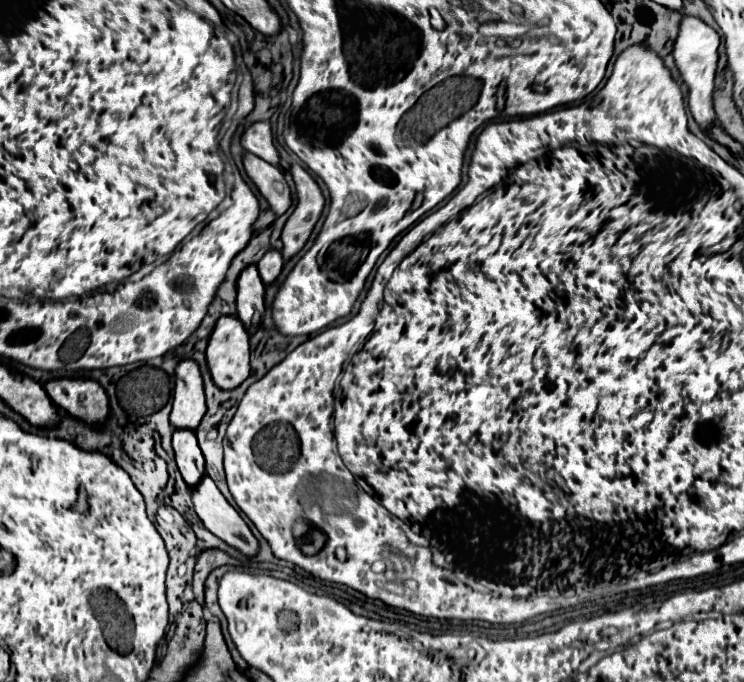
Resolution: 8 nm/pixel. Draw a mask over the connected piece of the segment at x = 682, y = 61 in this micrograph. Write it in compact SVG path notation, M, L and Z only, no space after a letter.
M682 14L680 32L674 42L674 60L688 86L688 108L702 130L708 130L716 122L712 92L714 92L714 76L716 76L716 64L718 64L718 44L720 44L720 36L716 34L716 30L712 30L706 22L702 22L696 16Z

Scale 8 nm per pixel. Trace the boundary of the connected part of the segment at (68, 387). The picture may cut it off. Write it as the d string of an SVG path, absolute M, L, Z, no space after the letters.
M54 378L44 384L44 390L54 404L88 424L102 424L110 414L108 396L96 380Z

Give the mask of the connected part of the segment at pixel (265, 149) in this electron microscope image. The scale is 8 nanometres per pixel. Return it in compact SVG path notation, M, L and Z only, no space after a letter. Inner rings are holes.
M254 122L246 126L240 136L240 144L244 150L260 156L262 160L273 165L279 164L279 155L272 144L272 132L268 122Z

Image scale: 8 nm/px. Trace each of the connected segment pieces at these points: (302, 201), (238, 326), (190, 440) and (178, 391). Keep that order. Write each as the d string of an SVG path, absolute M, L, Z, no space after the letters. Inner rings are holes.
M294 162L288 172L292 174L292 180L296 184L296 194L298 194L298 204L294 212L290 214L284 230L282 230L282 242L284 242L284 260L292 258L310 238L312 228L316 226L322 208L324 208L324 196L314 182L314 178L298 164Z
M222 316L212 330L206 348L208 368L214 382L228 390L250 376L248 332L236 316Z
M174 430L172 436L172 448L176 454L176 464L178 470L184 478L184 482L188 486L196 486L200 482L200 478L204 476L204 456L198 448L198 440L194 432L186 432Z
M180 360L176 364L170 422L174 428L196 430L204 412L206 412L206 402L204 402L204 386L202 386L200 368L194 360Z

